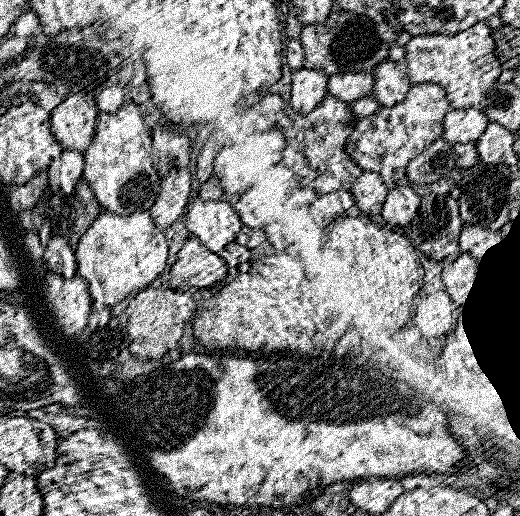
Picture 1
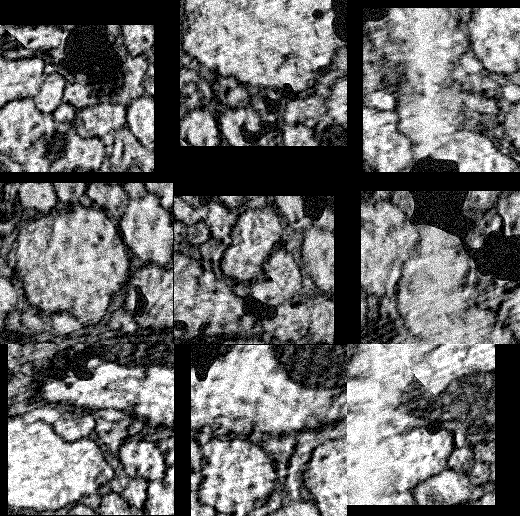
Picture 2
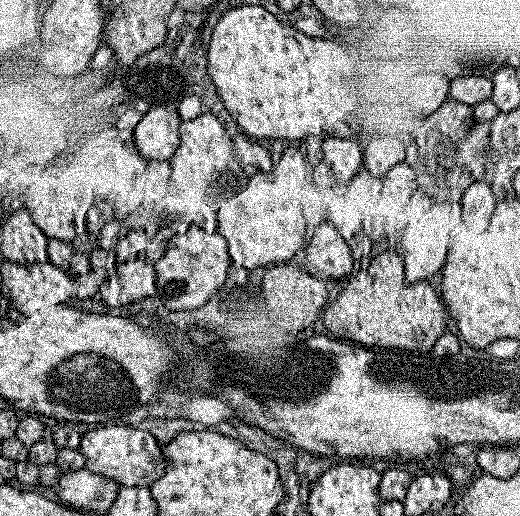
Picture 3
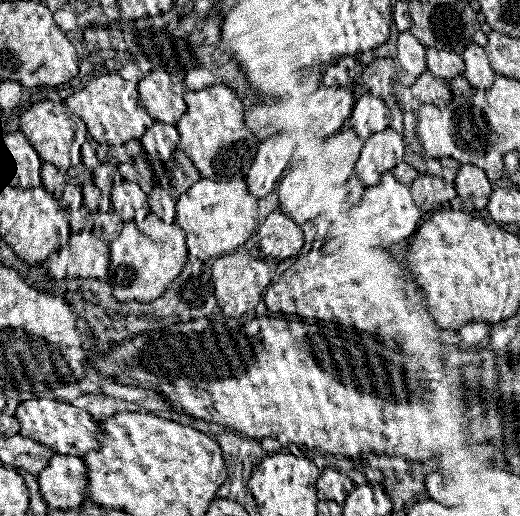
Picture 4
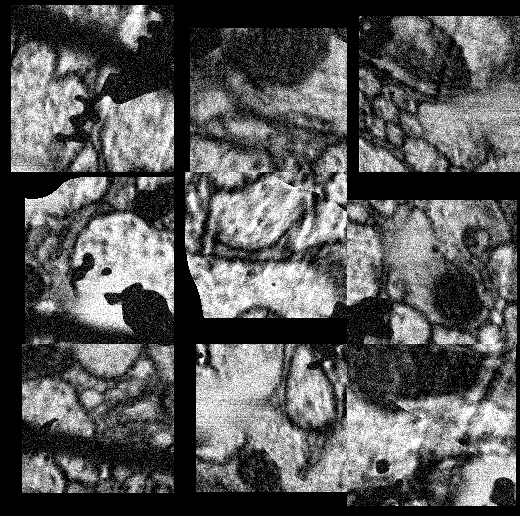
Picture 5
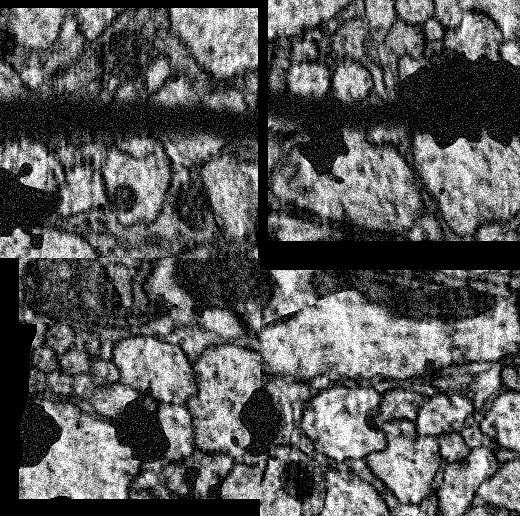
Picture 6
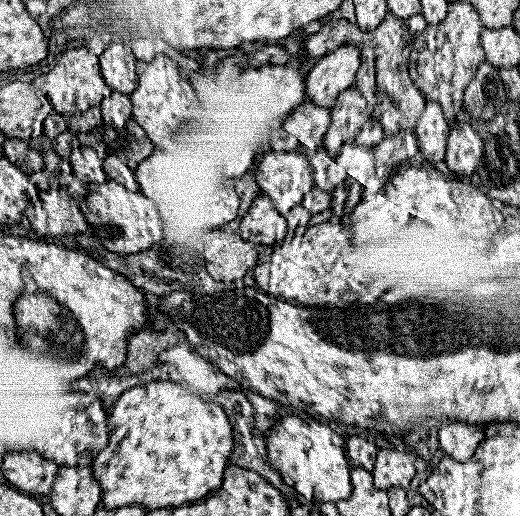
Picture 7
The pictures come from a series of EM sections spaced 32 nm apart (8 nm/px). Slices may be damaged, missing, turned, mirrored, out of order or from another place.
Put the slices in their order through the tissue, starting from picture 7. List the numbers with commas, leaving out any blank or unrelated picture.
7, 1, 5, 3, 2, 6, 4

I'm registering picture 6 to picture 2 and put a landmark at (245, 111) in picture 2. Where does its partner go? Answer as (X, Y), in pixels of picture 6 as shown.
(301, 66)

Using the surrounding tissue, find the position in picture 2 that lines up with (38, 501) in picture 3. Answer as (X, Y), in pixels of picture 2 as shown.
(488, 499)

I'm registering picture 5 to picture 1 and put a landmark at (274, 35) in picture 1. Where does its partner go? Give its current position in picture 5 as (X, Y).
(376, 263)

